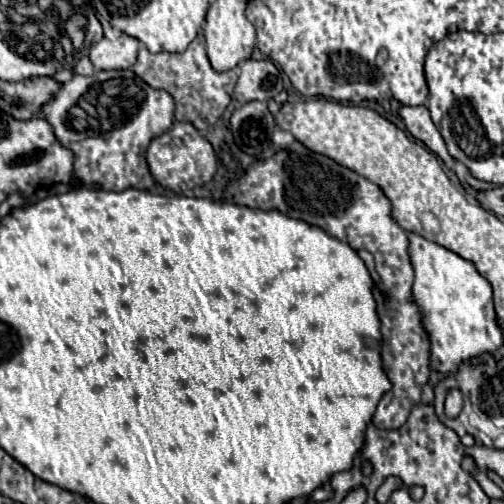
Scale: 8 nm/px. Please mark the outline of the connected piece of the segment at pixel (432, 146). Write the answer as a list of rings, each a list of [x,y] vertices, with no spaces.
[[[399,106],[399,116],[403,118],[409,134],[415,140],[421,140],[431,152],[435,152],[437,156],[443,158],[443,162],[453,170],[455,168],[455,160],[449,156],[445,142],[439,134],[439,130],[435,128],[435,124],[431,122],[429,110],[425,106]]]

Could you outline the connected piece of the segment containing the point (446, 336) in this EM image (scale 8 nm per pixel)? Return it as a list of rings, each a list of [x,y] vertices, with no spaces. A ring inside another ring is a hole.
[[[407,232],[409,258],[415,270],[413,302],[421,312],[421,322],[431,346],[431,368],[443,374],[457,372],[457,366],[483,352],[493,352],[503,344],[503,330],[497,324],[489,282],[475,270],[475,266],[455,252]]]

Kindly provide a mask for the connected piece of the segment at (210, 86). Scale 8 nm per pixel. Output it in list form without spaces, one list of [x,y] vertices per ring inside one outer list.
[[[201,34],[181,54],[171,54],[171,52],[151,54],[141,44],[133,72],[141,80],[145,80],[151,88],[159,88],[159,90],[169,92],[175,100],[175,120],[191,122],[197,130],[205,130],[221,118],[221,114],[225,112],[225,108],[231,102],[231,94],[237,84],[235,70],[215,72],[211,68],[207,52],[205,52],[205,38]]]

